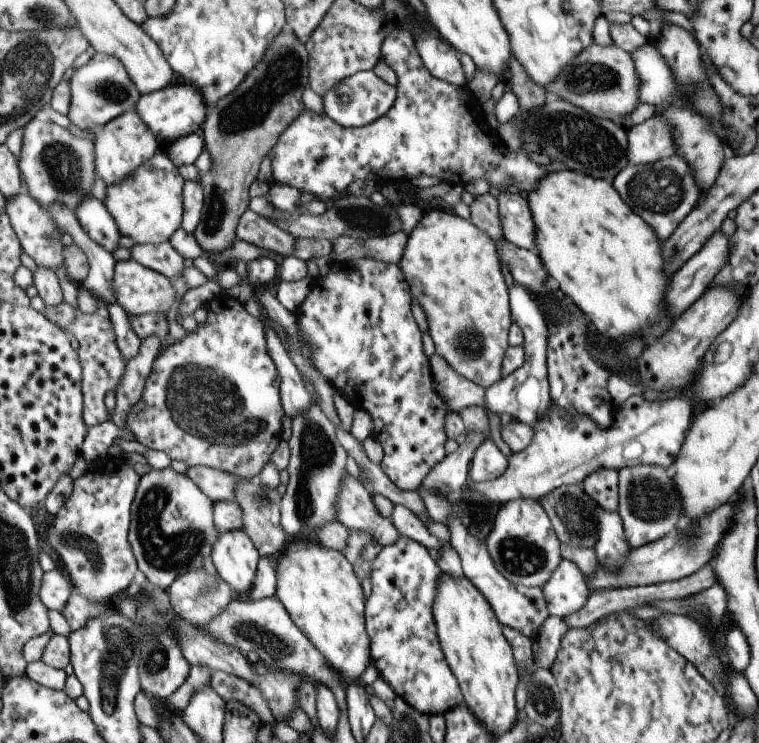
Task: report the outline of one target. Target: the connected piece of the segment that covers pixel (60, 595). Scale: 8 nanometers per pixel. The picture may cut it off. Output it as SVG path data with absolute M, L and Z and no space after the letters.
M52 569L45 571L40 578L38 597L47 611L57 611L63 608L68 601L71 591L71 584L68 578L59 573L59 570Z

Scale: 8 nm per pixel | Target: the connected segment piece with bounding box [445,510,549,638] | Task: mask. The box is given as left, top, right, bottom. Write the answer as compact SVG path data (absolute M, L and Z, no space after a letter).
M455 510L449 514L445 526L449 533L447 541L460 558L462 576L483 595L501 626L518 630L521 634L533 638L542 622L549 616L542 590L537 587L513 584L499 574L483 542L468 533Z

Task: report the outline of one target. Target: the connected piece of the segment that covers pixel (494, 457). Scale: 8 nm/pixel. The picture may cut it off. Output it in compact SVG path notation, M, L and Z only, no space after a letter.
M485 438L473 451L468 462L468 480L471 482L490 481L504 473L508 460L489 438Z

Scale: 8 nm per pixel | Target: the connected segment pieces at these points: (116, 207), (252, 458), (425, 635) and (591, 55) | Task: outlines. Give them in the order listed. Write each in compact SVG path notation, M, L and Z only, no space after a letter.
M164 150L136 166L128 177L106 186L107 195L102 200L120 236L131 238L135 245L156 245L168 242L176 228L180 227L183 216L182 184L178 168L169 160Z
M221 293L211 298L205 305L206 316L205 321L200 324L196 323L193 331L187 331L181 339L171 342L164 349L158 351L154 357L151 369L145 379L140 399L133 404L126 414L125 428L133 435L134 440L139 444L143 444L147 449L159 451L166 454L170 460L181 460L187 467L193 465L203 465L209 468L219 469L226 473L231 473L236 477L249 478L257 475L262 466L269 462L269 456L281 439L281 416L284 412L281 406L279 396L279 377L275 370L273 361L269 358L268 350L265 348L264 326L265 322L247 314L243 304L239 303L232 297L228 297L225 293Z
M399 535L390 545L383 545L370 563L371 593L364 601L364 623L371 664L378 672L379 681L389 685L396 696L404 699L415 710L428 716L442 715L463 704L457 679L443 658L432 615L434 590L441 574L437 563L422 544L403 535Z
M591 43L578 52L543 90L548 97L559 97L594 117L610 121L619 118L618 124L622 124L622 120L639 104L639 86L640 82L628 52L617 48L613 43L607 46Z

